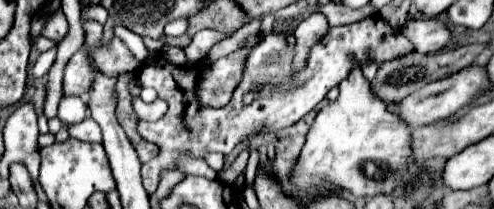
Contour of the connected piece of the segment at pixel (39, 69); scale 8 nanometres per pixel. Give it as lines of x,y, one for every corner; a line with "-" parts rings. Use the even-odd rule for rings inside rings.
51,48
51,50
43,52
43,54
39,54
39,58
37,58
35,66
31,68
31,72
33,72
33,76
35,76
35,78
41,78
41,76
45,76
45,74
49,72
51,64
55,62
55,52
57,52
57,48

